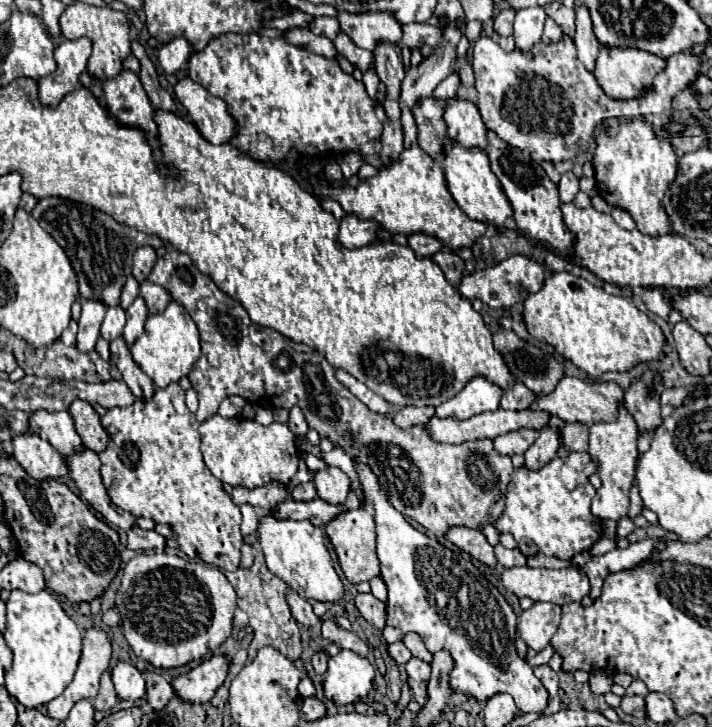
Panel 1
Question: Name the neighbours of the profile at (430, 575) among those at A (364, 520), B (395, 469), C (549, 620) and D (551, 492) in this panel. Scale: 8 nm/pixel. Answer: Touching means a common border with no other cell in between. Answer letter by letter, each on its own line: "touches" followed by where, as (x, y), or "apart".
A: touches (376, 538)
B: touches (381, 485)
C: touches (516, 626)
D: apart

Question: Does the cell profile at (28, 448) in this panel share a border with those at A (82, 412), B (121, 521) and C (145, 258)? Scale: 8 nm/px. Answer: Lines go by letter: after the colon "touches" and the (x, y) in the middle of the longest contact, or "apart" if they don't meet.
A: apart
B: touches (66, 464)
C: apart

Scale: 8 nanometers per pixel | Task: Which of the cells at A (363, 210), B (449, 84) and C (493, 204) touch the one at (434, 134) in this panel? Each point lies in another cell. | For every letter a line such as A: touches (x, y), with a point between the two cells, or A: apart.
A: touches (426, 152)
B: touches (438, 99)
C: touches (444, 148)

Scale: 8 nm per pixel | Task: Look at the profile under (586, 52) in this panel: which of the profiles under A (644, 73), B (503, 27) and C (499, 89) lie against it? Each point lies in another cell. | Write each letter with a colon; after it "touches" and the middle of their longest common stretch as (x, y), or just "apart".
A: touches (595, 58)
B: apart
C: touches (579, 58)

